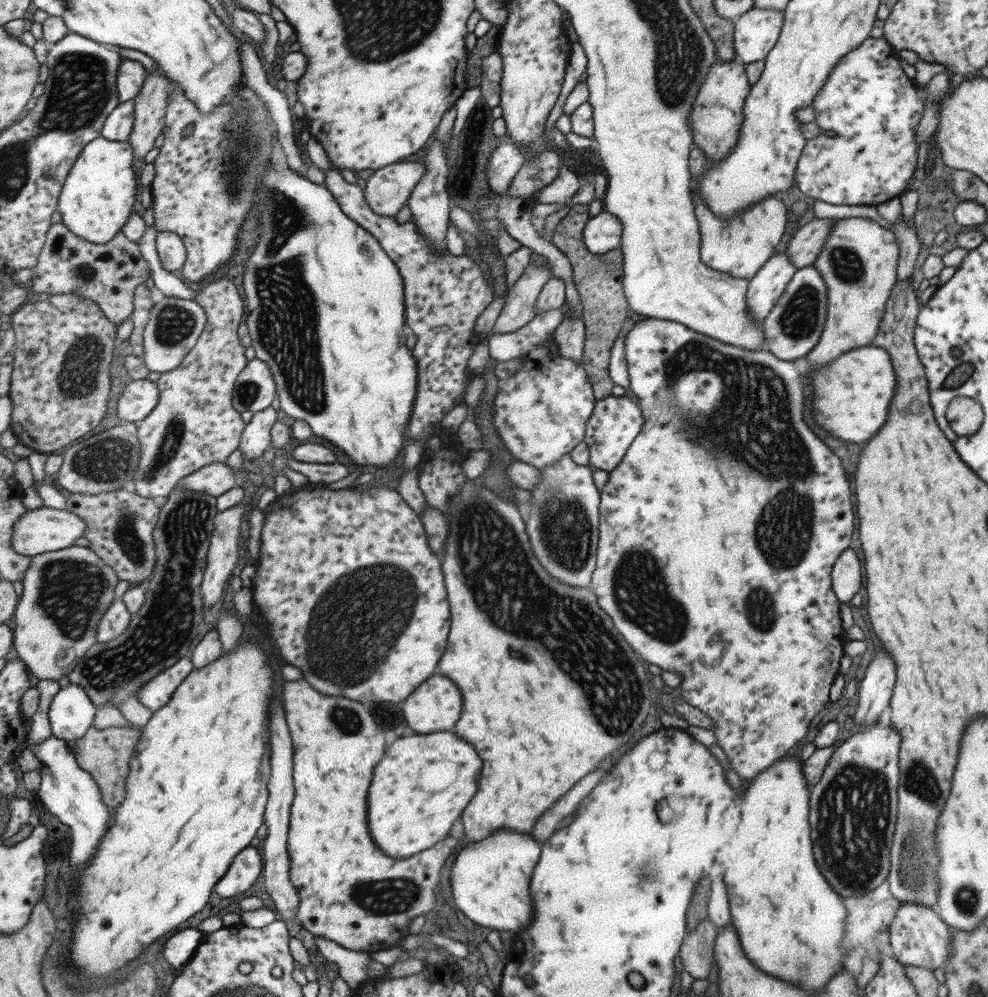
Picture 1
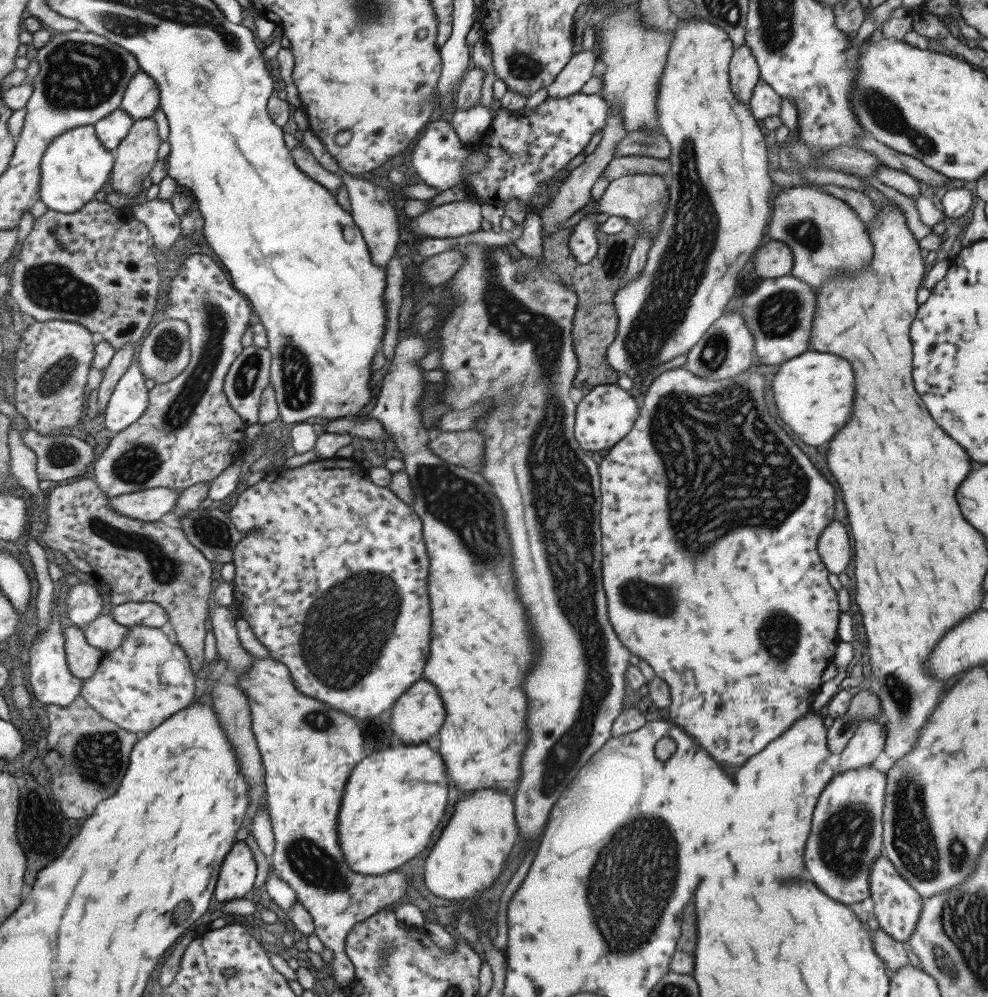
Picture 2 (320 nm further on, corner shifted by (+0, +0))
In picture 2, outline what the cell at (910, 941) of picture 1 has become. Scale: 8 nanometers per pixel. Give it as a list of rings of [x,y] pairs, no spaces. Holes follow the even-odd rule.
[[[883,854],[874,858],[868,876],[868,891],[872,900],[872,913],[881,927],[893,940],[902,943],[913,932],[921,910],[920,896],[905,882],[889,859]]]

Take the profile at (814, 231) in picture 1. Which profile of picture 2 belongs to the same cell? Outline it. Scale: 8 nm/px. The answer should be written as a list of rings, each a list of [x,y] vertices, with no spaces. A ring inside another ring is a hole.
[[[770,241],[765,246],[760,246],[752,258],[752,271],[758,279],[790,275],[793,255],[789,248],[781,242]]]

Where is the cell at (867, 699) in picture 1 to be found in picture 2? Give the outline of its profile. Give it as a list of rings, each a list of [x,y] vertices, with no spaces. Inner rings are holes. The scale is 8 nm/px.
[[[865,719],[849,738],[839,756],[837,772],[859,769],[873,764],[884,749],[886,728],[879,719]]]

